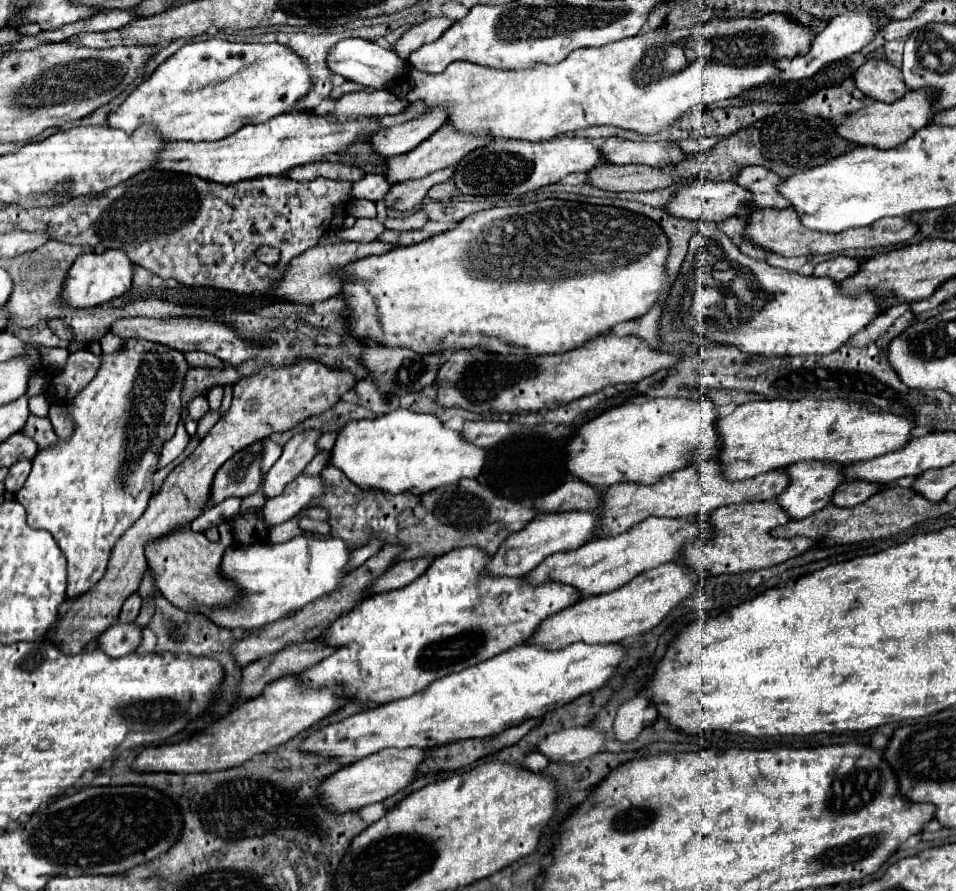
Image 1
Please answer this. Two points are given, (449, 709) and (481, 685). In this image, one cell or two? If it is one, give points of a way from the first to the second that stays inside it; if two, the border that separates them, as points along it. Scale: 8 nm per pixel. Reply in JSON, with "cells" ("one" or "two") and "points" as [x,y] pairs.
{"cells":"one","points":[[464,704]]}

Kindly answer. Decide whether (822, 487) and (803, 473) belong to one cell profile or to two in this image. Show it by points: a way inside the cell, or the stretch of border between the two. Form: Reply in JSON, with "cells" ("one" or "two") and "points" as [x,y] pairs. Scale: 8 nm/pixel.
{"cells":"one","points":[[817,487]]}

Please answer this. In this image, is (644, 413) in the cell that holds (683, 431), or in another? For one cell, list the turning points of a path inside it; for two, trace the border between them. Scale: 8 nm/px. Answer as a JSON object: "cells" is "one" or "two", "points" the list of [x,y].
{"cells":"one","points":[[662,427]]}

